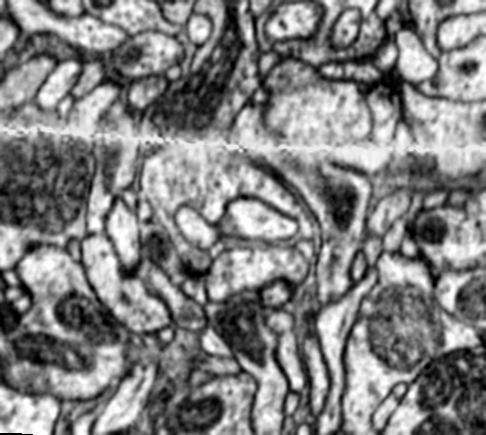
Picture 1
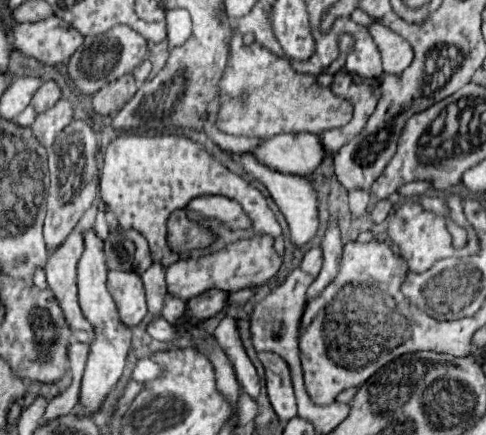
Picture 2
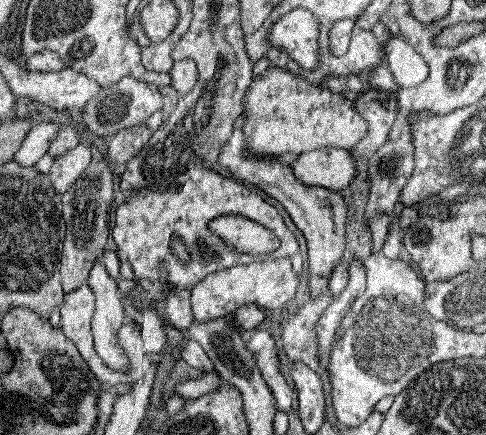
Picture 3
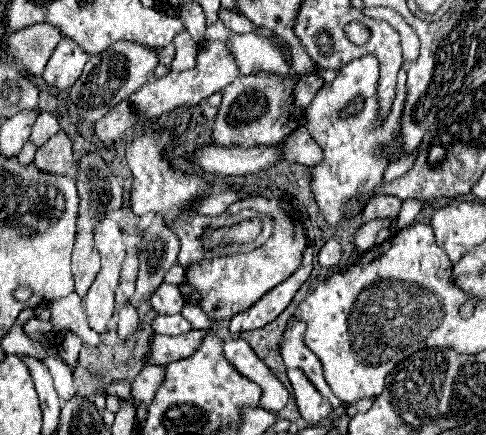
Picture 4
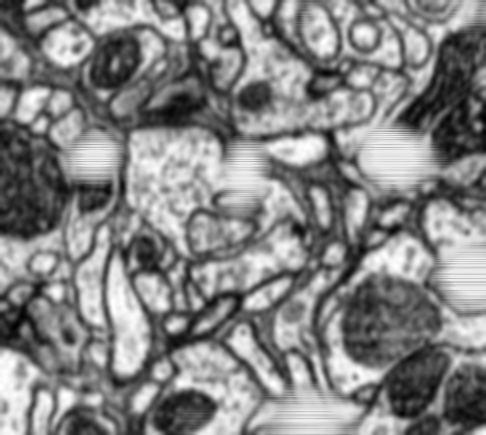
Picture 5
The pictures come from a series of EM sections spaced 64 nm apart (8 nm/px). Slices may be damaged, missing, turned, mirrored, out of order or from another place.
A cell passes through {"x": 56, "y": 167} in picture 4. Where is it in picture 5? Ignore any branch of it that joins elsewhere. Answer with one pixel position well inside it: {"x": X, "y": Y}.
{"x": 65, "y": 133}

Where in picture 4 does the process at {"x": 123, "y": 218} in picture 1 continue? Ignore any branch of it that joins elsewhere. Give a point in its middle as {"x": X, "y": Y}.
{"x": 128, "y": 320}

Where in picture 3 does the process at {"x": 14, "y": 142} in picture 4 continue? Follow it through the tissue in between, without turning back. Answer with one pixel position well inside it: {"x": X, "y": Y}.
{"x": 36, "y": 145}

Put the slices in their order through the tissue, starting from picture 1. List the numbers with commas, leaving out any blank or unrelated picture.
1, 3, 2, 5, 4

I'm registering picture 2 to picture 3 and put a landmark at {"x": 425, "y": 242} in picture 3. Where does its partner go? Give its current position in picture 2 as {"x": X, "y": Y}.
{"x": 402, "y": 230}

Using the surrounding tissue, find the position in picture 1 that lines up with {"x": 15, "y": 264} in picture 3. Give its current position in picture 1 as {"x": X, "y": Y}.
{"x": 40, "y": 207}

